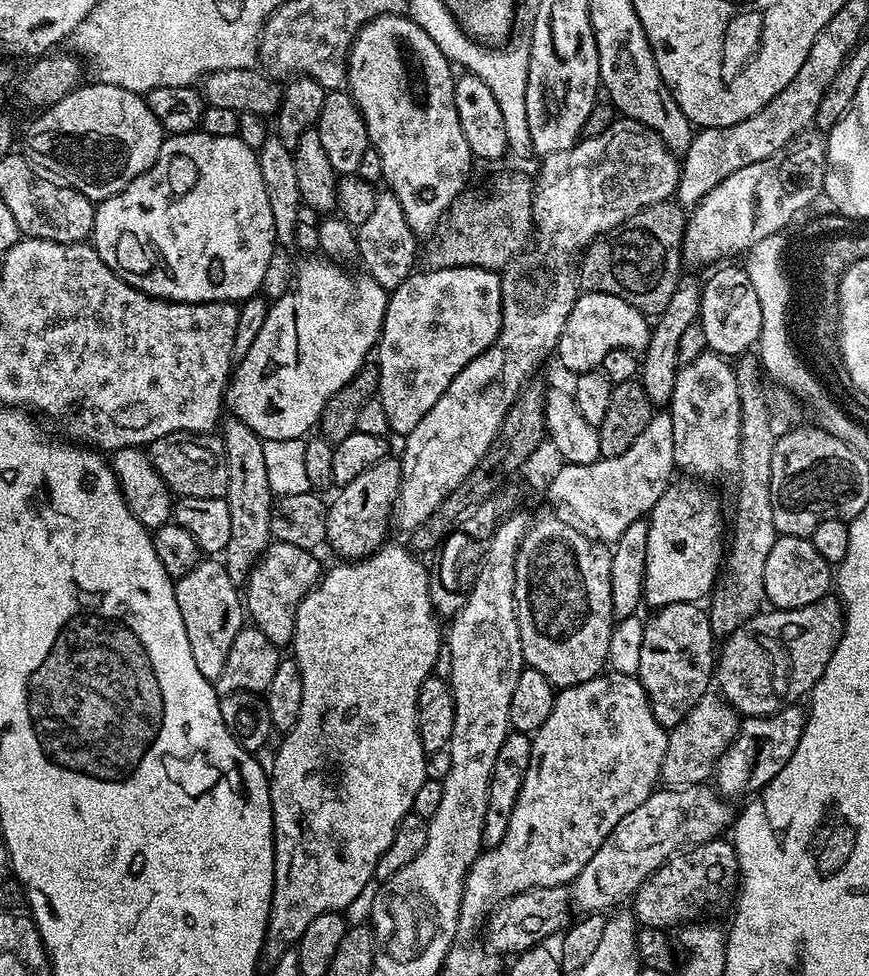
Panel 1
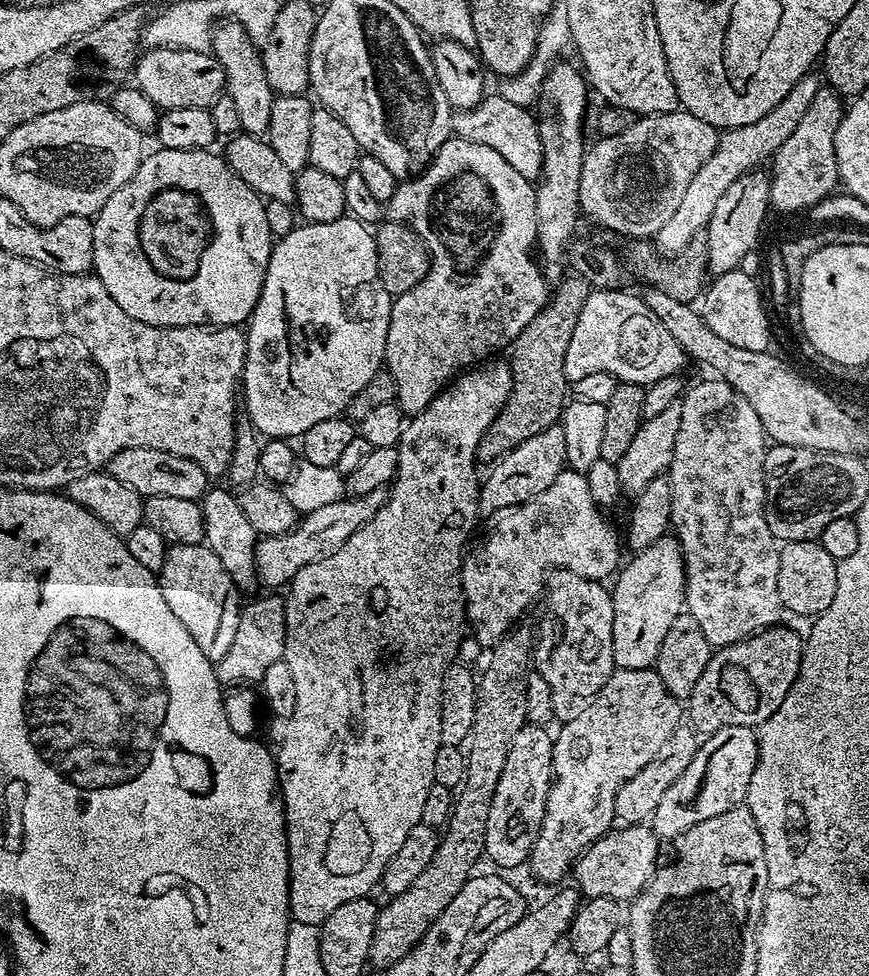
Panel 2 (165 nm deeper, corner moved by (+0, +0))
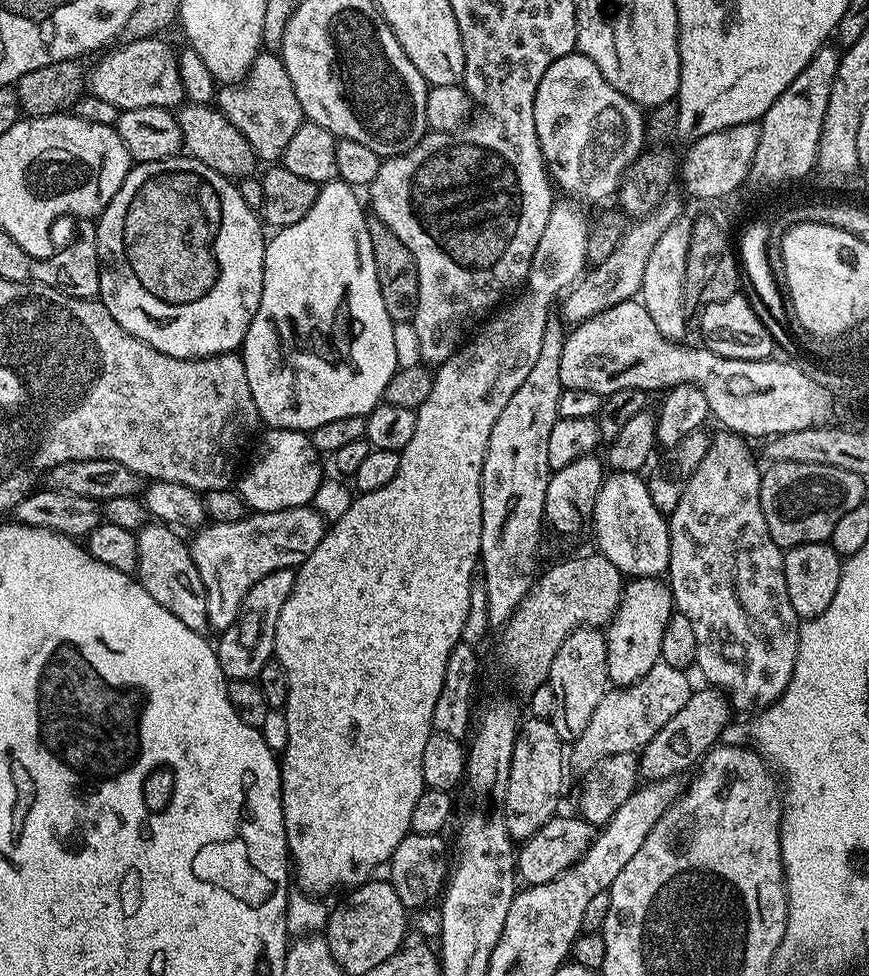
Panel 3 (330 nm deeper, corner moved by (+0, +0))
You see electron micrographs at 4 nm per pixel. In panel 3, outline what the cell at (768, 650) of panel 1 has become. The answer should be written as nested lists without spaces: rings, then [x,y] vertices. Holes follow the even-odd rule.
[[[711,687],[693,691],[690,702],[654,734],[654,738],[638,756],[638,772],[645,781],[664,780],[667,776],[679,777],[687,768],[695,769],[709,748],[717,747],[720,735],[728,724],[730,705],[725,693]]]

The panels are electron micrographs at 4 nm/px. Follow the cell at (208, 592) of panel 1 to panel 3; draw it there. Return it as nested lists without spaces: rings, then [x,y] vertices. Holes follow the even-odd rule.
[[[145,523],[144,527],[136,532],[138,542],[136,572],[140,584],[148,591],[150,598],[154,598],[154,602],[166,606],[166,610],[170,610],[170,614],[174,614],[174,618],[178,618],[182,626],[204,634],[210,628],[206,614],[206,590],[202,574],[198,574],[198,566],[194,566],[191,547],[179,534],[181,535],[175,527],[167,524]]]

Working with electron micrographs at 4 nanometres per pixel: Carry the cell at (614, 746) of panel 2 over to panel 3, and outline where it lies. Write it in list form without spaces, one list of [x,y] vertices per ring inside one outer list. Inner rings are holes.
[[[666,663],[655,664],[649,672],[638,682],[628,688],[617,687],[604,693],[602,702],[598,702],[598,710],[590,717],[586,730],[577,740],[570,744],[570,764],[587,774],[596,767],[600,761],[610,758],[614,754],[623,752],[639,753],[690,702],[694,685],[688,681],[689,673],[683,668],[675,668]]]

